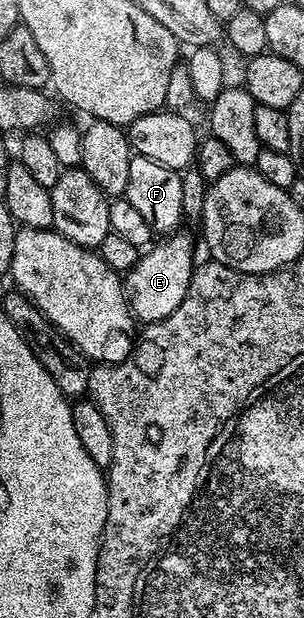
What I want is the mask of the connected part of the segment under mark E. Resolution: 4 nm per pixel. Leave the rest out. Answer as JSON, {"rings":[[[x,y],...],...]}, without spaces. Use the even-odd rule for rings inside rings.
{"rings":[[[171,232],[155,241],[139,257],[134,268],[125,271],[126,302],[130,305],[130,313],[139,323],[159,322],[172,316],[172,312],[183,309],[182,301],[187,300],[190,293],[190,278],[195,272],[196,261],[194,262],[193,240],[180,233]]]}

